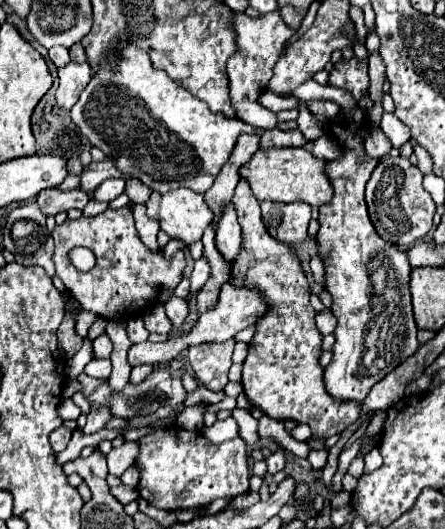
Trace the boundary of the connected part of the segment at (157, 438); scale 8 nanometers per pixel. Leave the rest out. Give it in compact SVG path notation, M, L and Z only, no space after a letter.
M168 426L148 432L138 444L140 454L134 460L134 466L140 472L138 492L156 508L200 508L216 498L238 496L248 490L248 452L240 438L212 444L202 432Z

